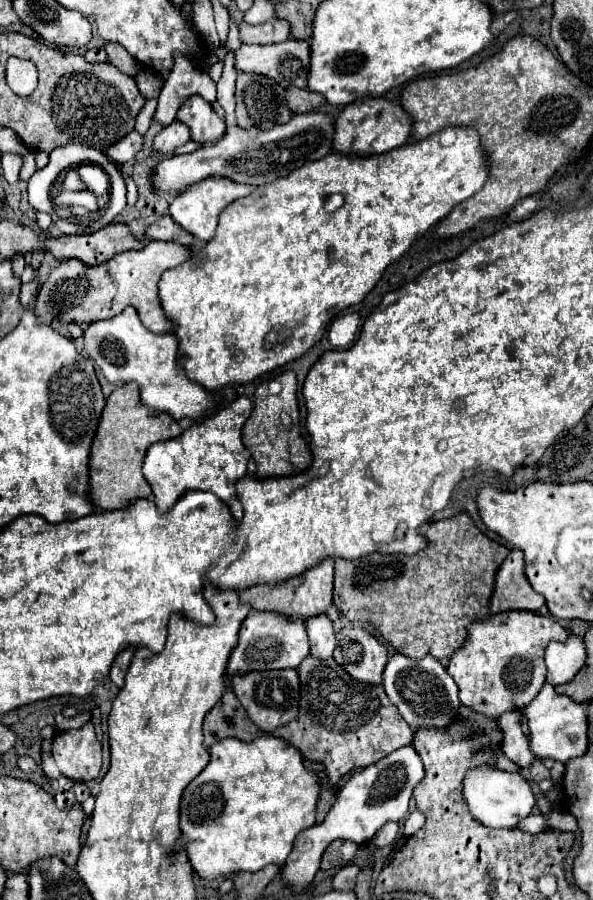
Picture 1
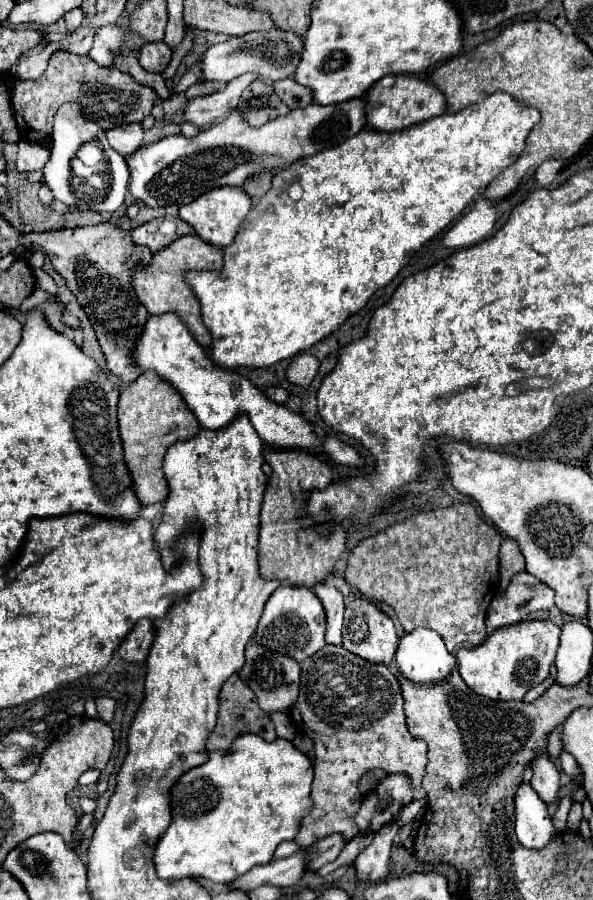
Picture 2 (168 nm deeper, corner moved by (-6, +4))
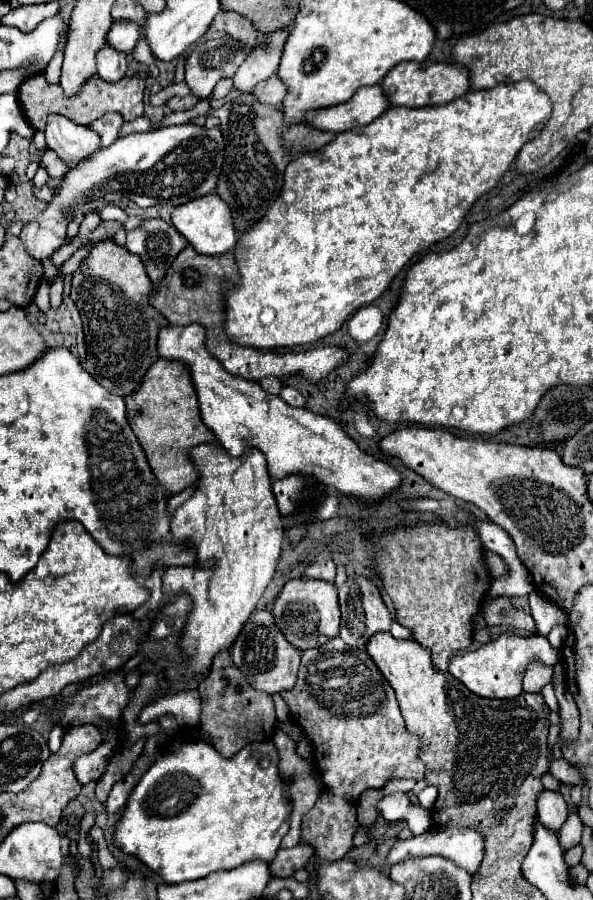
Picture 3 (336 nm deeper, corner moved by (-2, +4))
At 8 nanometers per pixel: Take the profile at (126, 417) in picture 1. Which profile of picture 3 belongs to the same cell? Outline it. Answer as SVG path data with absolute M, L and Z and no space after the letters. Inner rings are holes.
M157 359L141 387L131 395L131 399L125 399L129 423L135 431L139 443L143 445L149 465L159 479L161 485L165 485L169 491L179 493L185 487L191 487L199 479L199 469L189 459L189 451L203 443L217 443L215 433L207 429L207 425L201 421L201 411L195 395L195 387L191 383L189 367L181 361L169 361L169 359Z

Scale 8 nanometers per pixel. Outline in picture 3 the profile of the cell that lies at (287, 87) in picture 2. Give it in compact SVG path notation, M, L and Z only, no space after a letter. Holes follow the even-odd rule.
M277 75L269 77L267 81L255 85L255 89L251 91L251 95L259 101L259 103L265 103L265 105L273 105L273 107L279 107L283 97L287 93L287 87L283 83L279 83Z

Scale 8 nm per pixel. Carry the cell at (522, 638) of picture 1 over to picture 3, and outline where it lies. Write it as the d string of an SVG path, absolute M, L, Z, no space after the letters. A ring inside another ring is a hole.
M501 635L495 641L489 641L487 645L475 649L475 651L467 651L463 655L457 655L451 659L449 663L449 673L459 679L469 691L473 691L479 697L487 697L487 699L513 699L521 695L521 681L527 669L529 659L539 659L541 663L545 663L547 667L553 667L555 663L561 661L561 651L553 649L549 645L549 641L541 635L533 635L533 637L517 637L517 635Z

